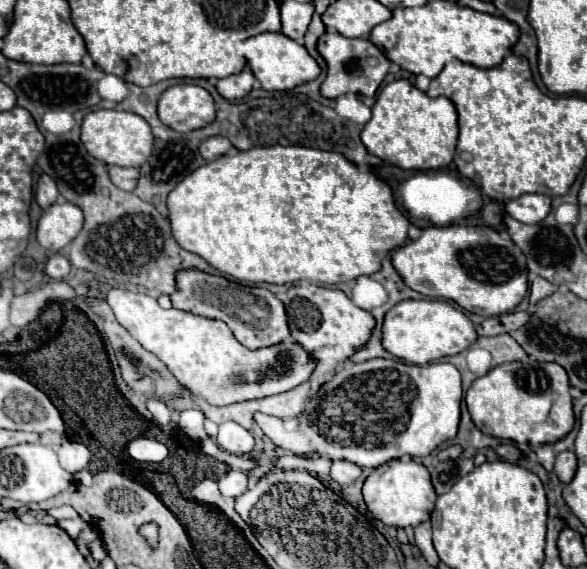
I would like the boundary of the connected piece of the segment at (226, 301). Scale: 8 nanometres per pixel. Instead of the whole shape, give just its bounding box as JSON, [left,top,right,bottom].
[171,269,289,349]

